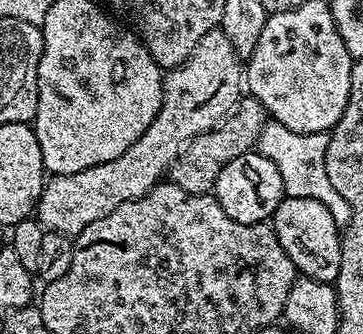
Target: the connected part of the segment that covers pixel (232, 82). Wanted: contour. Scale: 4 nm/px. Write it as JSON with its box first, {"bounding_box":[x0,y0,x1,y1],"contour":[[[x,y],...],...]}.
{"bounding_box":[36,29,244,237],"contour":[[[221,29],[204,33],[200,37],[200,45],[196,45],[193,53],[180,67],[167,70],[162,81],[162,104],[160,113],[148,125],[148,129],[116,161],[104,161],[104,165],[96,165],[92,169],[80,169],[80,173],[53,176],[43,186],[42,196],[38,199],[36,218],[46,231],[59,231],[62,235],[76,237],[92,221],[100,221],[100,217],[108,217],[116,205],[124,205],[124,201],[134,201],[144,197],[157,183],[163,182],[170,166],[178,160],[183,149],[198,135],[212,131],[225,115],[238,102],[244,91],[244,63],[232,49],[232,43]]]}

